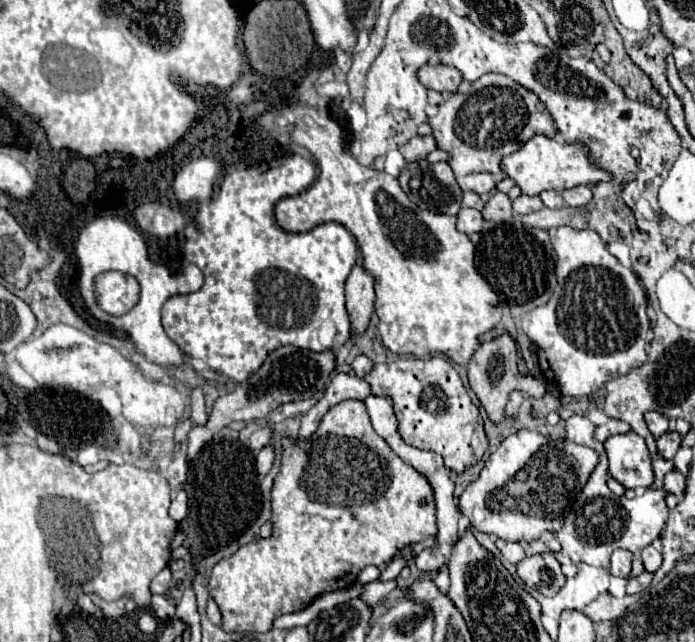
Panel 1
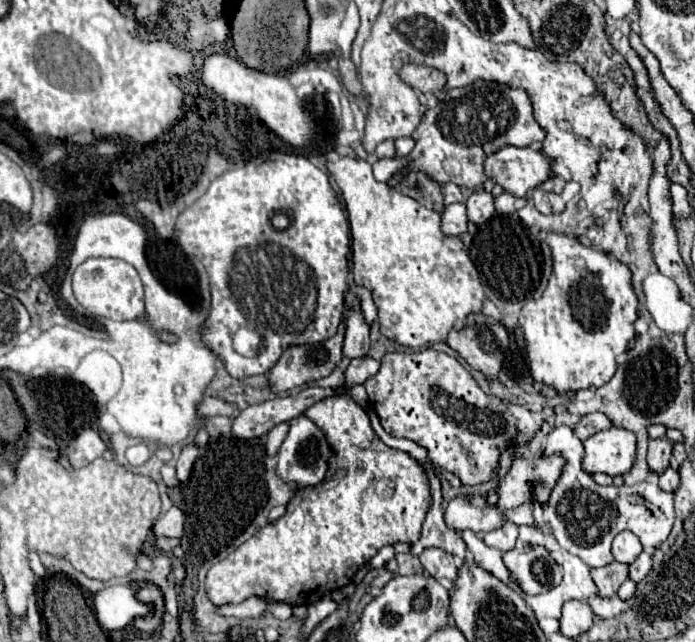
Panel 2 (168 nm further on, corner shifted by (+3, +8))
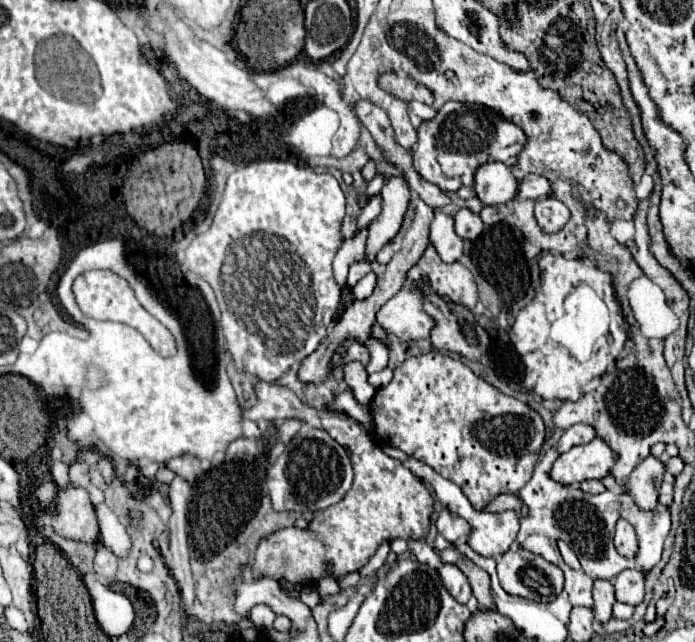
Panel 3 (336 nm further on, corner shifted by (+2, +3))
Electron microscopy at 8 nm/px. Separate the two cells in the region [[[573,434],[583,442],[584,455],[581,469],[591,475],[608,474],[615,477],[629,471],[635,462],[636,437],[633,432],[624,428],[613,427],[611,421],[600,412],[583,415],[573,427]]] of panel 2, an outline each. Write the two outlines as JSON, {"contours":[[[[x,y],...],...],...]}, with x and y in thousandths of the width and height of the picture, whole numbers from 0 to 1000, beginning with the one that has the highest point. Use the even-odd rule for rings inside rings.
{"contours":[[[[856,642],[839,646],[836,654],[824,665],[824,676],[837,687],[846,682],[846,679],[881,665],[882,660],[873,653],[873,648],[869,648],[863,642]]],[[[898,667],[865,670],[837,688],[840,709],[836,731],[850,740],[896,740],[914,720],[915,681],[911,673]]]]}

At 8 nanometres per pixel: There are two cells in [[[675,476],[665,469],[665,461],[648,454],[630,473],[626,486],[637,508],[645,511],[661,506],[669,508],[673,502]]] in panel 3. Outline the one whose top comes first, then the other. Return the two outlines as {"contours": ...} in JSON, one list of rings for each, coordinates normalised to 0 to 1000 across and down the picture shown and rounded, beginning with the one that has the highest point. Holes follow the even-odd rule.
{"contours":[[[[932,707],[906,737],[901,763],[917,791],[937,796],[950,790],[948,765],[958,735],[955,715]]],[[[964,735],[955,738],[953,757],[948,765],[948,788],[963,791],[968,782],[968,766],[971,763],[971,741]]]]}

